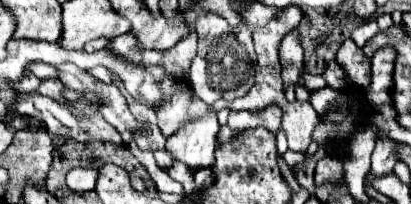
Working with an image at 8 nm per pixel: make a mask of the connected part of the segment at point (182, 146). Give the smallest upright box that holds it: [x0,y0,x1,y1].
[167,113,219,169]

